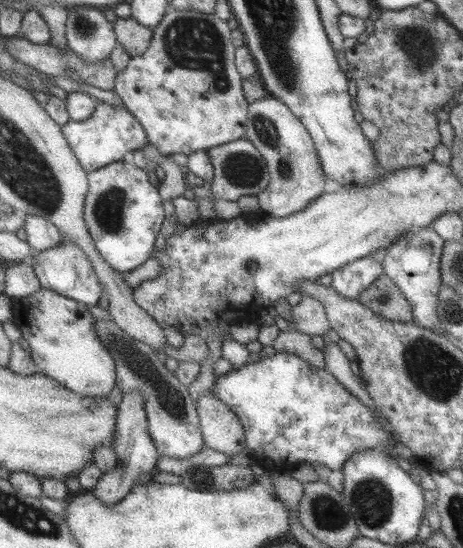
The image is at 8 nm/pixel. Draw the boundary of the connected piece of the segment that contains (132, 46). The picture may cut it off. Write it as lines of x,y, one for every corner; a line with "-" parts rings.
119,18
114,21
116,39
131,56
140,56
151,44
153,28
141,25
136,19

